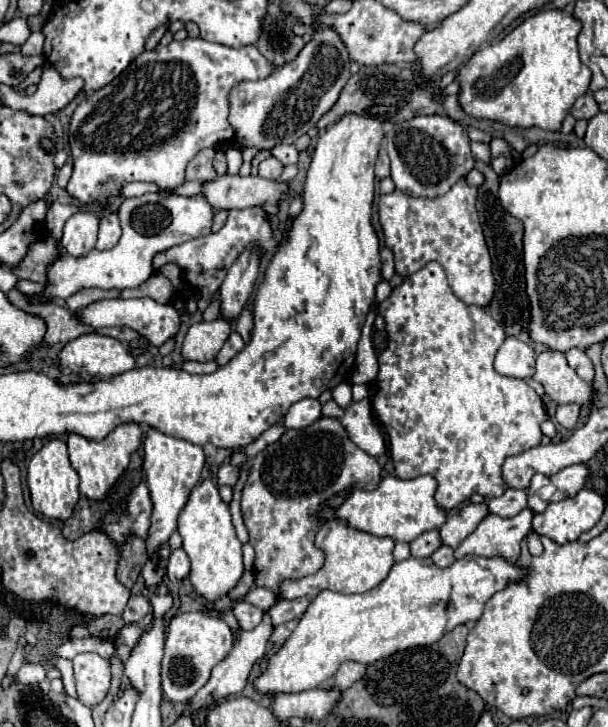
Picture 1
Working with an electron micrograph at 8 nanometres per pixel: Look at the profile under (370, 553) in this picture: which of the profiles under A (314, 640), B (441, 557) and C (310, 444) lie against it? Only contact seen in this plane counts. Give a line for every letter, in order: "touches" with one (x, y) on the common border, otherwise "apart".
A: touches (357, 592)
B: apart
C: touches (312, 573)

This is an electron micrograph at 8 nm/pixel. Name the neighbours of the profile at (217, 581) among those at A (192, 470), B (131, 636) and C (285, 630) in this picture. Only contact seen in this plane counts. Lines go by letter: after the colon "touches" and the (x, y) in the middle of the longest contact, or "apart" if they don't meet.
A: touches (184, 505)
B: apart
C: apart

